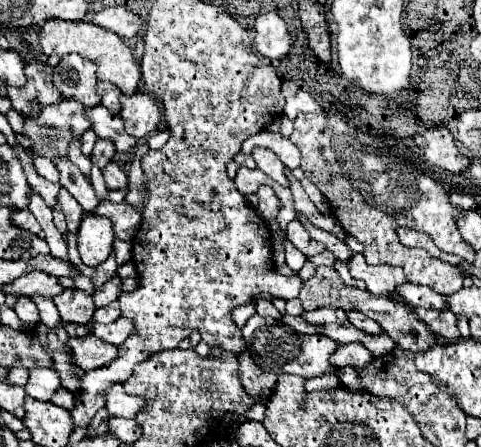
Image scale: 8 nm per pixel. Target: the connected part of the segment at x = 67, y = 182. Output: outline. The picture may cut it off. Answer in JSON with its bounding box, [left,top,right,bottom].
[54,158,102,212]

